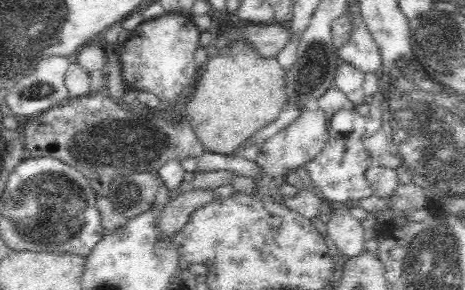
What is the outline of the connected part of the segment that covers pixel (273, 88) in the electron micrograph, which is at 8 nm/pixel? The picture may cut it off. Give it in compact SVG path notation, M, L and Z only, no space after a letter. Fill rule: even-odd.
M237 36L235 40L239 40L239 43L228 45L225 49L210 50L191 90L190 101L186 105L186 122L193 128L203 147L209 149L209 157L217 153L231 155L263 126L277 118L287 106L286 71L278 64L276 57L263 58L242 36Z

